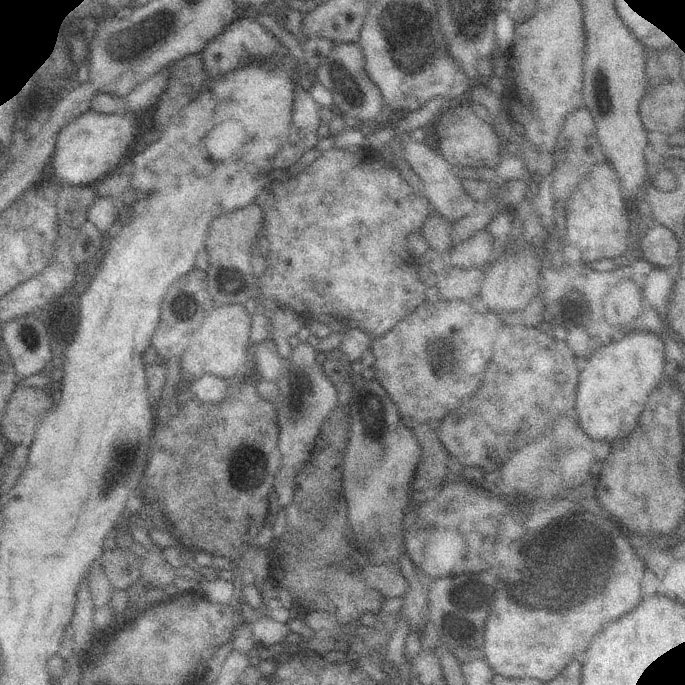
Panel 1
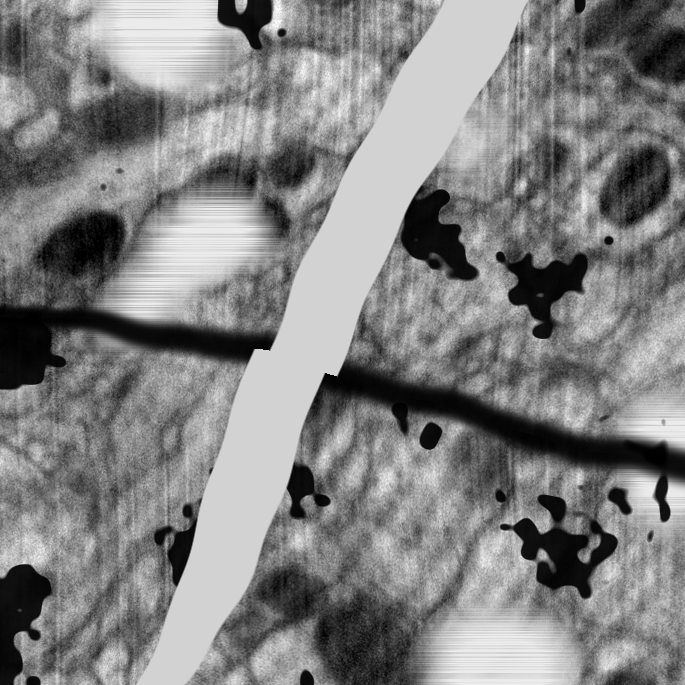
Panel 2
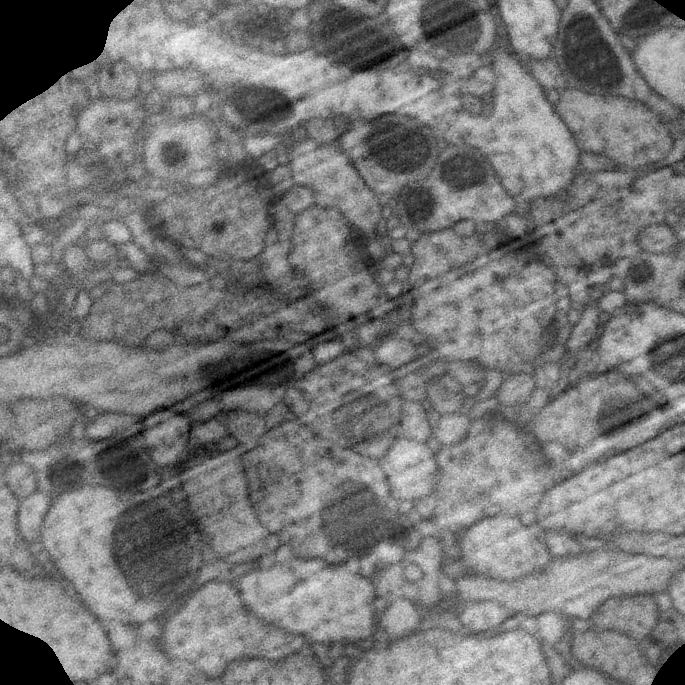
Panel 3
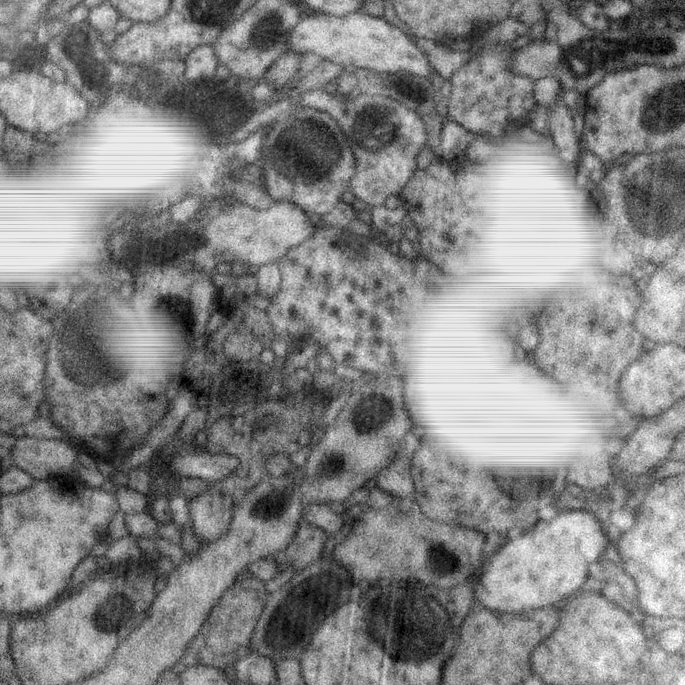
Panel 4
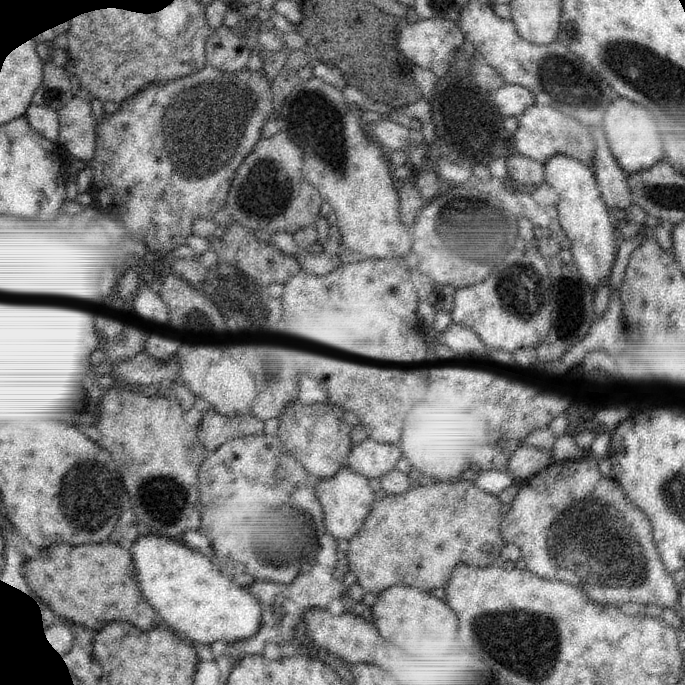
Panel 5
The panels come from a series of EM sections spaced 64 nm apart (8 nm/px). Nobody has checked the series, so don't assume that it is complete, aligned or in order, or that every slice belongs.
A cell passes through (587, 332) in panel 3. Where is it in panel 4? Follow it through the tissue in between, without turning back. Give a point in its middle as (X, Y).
(560, 123)

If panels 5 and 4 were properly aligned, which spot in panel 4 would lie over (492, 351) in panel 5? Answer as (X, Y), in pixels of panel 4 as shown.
(413, 179)

